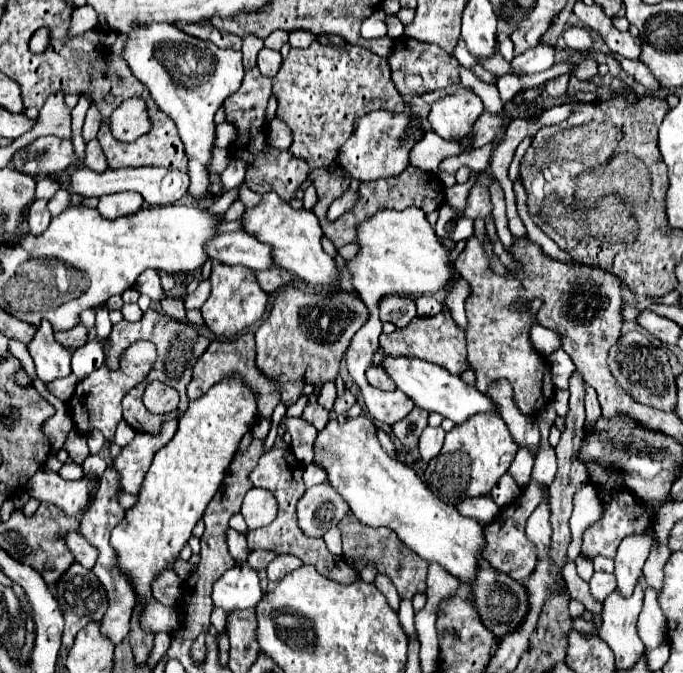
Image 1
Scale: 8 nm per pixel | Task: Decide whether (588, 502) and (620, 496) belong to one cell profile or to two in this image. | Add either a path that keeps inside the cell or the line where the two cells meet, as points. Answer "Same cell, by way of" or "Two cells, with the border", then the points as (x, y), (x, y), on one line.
Two cells, with the border (581, 553), (582, 536), (585, 529), (588, 529), (599, 519), (602, 519), (604, 515), (604, 504), (601, 503), (597, 490), (588, 484)

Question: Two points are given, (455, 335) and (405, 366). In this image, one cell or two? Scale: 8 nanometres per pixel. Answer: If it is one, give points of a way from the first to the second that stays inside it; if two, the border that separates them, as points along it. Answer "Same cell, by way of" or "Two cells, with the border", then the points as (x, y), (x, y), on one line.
Two cells, with the border (380, 346), (382, 350), (386, 351), (386, 354), (393, 357), (406, 355), (424, 359), (429, 363), (444, 367), (451, 375), (460, 376)

